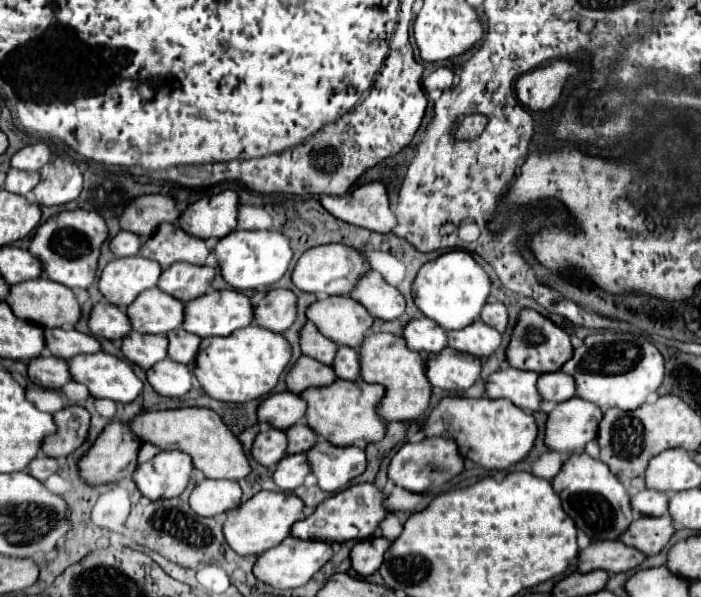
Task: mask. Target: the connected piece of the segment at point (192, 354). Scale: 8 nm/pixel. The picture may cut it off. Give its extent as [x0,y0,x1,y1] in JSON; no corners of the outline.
[166,328,200,364]

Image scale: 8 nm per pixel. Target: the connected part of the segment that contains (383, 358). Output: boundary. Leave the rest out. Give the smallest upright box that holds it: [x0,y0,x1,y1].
[360,334,430,420]

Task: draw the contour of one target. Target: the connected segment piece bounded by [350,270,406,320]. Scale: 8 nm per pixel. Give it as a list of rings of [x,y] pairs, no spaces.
[[[374,270],[360,278],[360,286],[356,286],[356,292],[350,296],[360,302],[374,318],[382,320],[396,320],[406,306],[404,296]]]

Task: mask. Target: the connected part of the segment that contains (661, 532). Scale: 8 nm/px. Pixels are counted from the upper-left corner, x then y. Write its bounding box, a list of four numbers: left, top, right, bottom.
[620,516,674,556]

